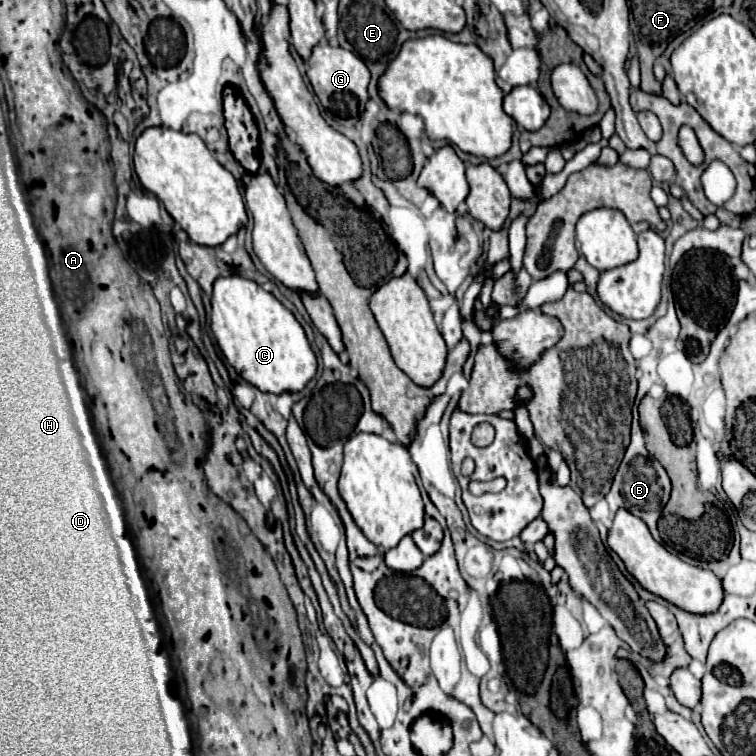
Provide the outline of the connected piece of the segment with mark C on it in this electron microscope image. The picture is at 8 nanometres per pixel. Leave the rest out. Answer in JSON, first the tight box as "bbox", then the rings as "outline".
{"bbox":[212,275,316,393],"outline":[[[240,275],[218,277],[212,292],[212,331],[228,363],[266,393],[302,391],[316,373],[316,355],[296,317],[258,283]]]}

